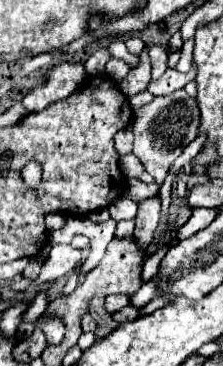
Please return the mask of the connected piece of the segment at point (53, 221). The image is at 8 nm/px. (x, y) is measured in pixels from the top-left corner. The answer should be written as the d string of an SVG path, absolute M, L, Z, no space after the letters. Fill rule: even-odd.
M49 212L49 214L45 216L45 226L47 226L47 230L49 230L49 232L63 228L63 224L65 224L65 218L63 218L63 214Z

